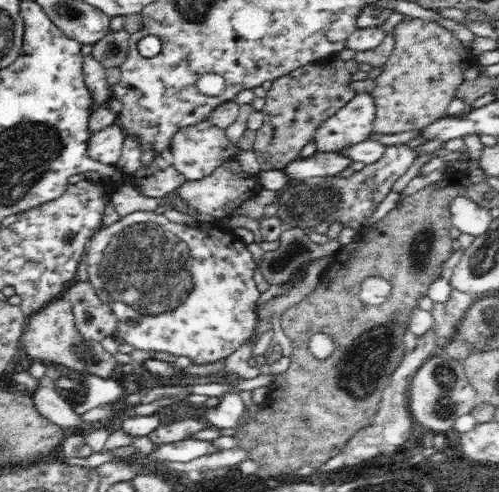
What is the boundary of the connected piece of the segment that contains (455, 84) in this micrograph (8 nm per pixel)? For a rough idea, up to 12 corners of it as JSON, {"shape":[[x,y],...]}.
{"shape":[[403,16],[370,93],[373,129],[422,130],[477,56],[437,21]]}

